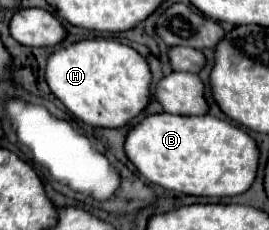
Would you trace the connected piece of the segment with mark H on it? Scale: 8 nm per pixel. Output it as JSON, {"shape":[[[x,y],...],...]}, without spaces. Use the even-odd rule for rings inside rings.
{"shape":[[[87,39],[57,49],[47,61],[45,77],[65,107],[91,127],[125,127],[153,99],[153,79],[147,59],[115,39]]]}

